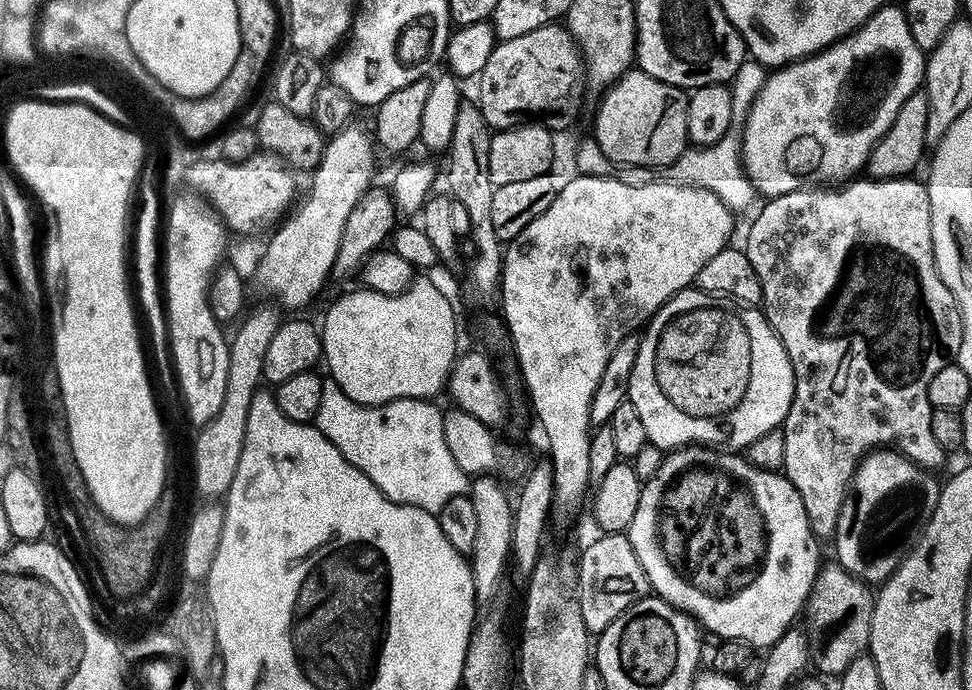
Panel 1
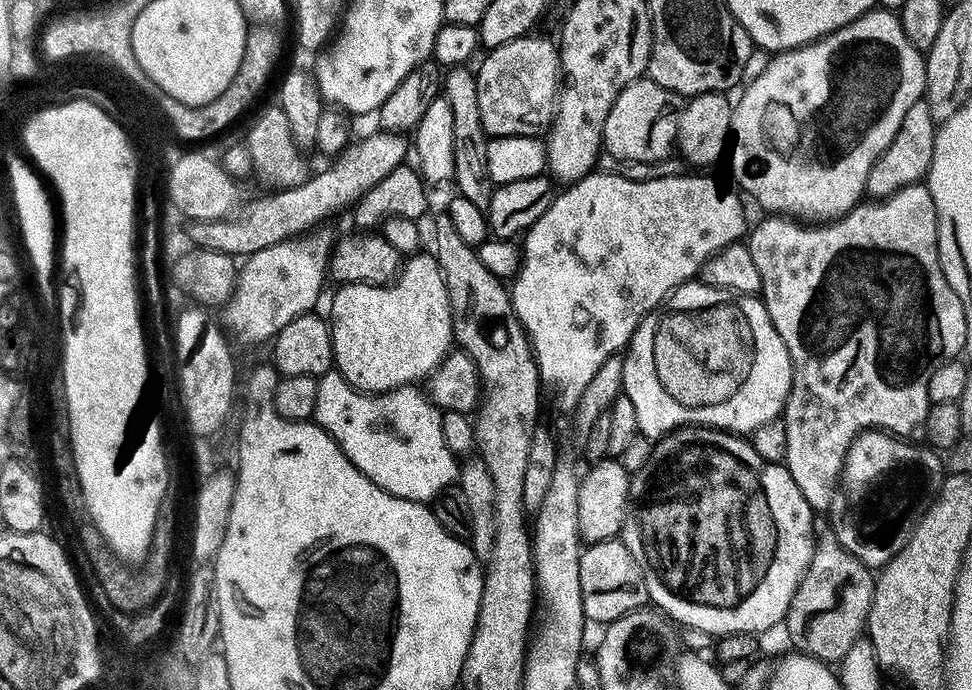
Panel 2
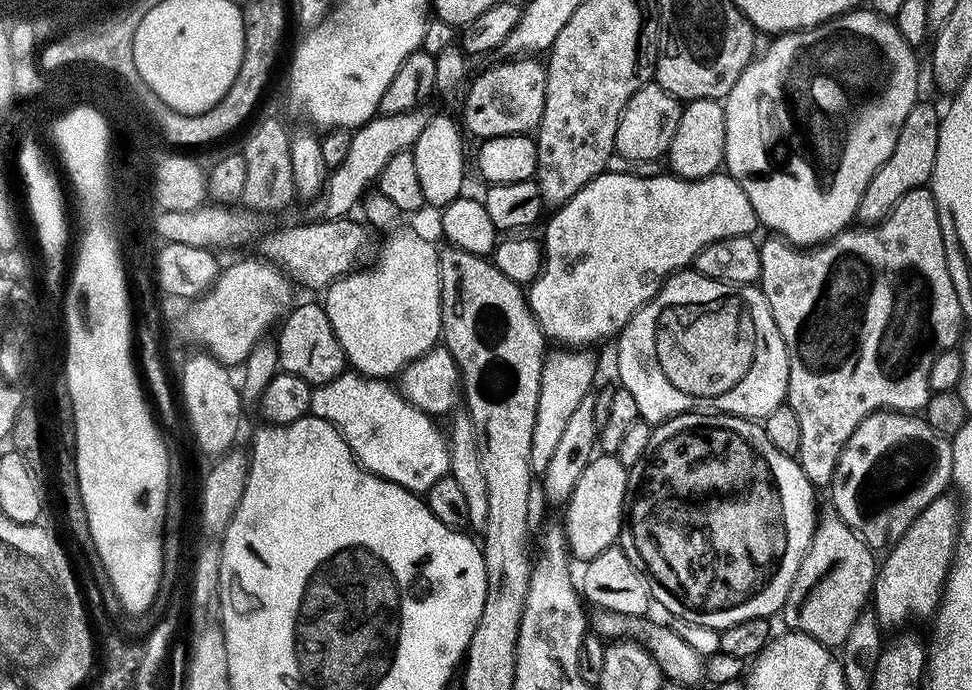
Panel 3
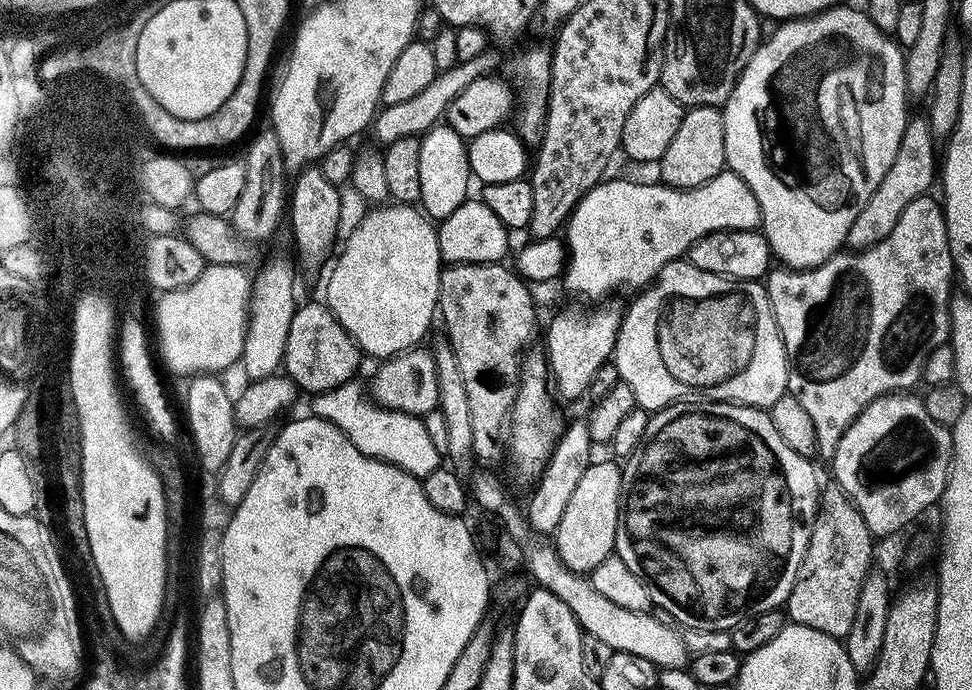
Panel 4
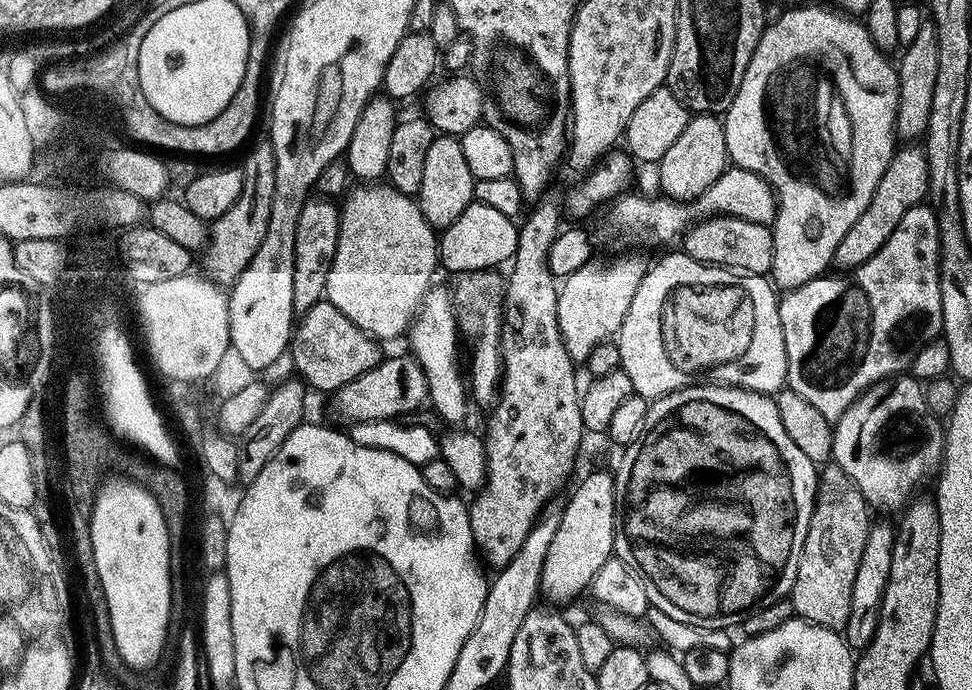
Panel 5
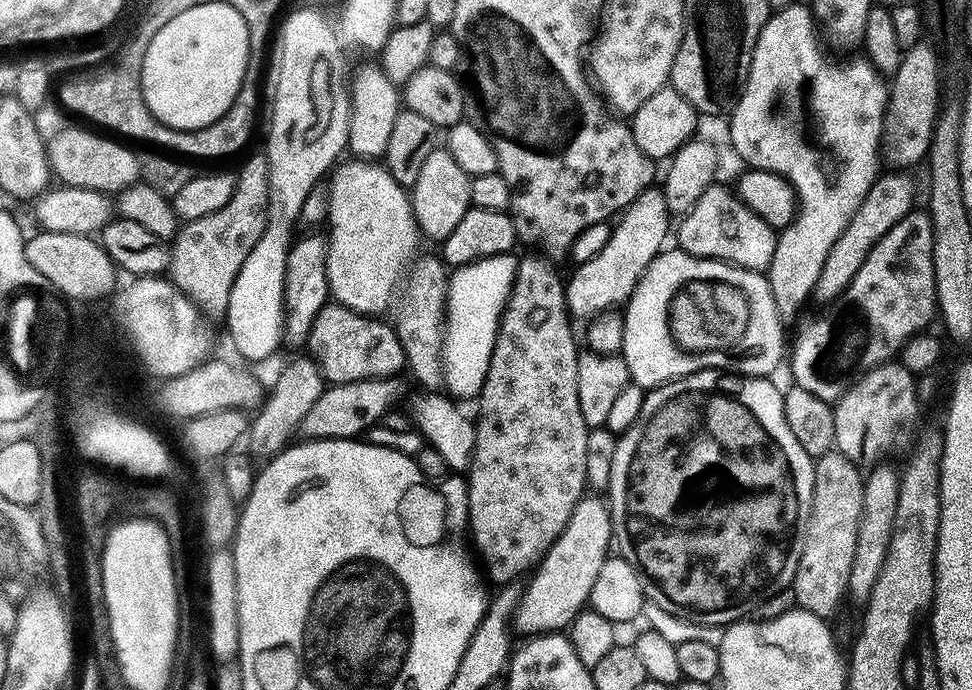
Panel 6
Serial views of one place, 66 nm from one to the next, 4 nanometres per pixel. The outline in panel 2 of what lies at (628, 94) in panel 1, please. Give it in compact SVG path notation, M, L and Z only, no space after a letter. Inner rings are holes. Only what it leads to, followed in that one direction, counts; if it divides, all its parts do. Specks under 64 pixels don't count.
M641 78L626 86L610 106L610 118L604 127L603 151L619 160L633 160L653 166L667 158L676 148L678 118L684 109L685 97L658 86L658 82Z

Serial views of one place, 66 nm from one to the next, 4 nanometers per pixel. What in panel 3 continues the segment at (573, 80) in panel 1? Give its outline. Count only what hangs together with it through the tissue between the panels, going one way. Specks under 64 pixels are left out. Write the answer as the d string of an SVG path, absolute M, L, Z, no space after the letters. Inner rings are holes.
M504 58L499 61L501 64L486 69L476 81L472 80L464 96L463 131L480 136L481 141L535 133L544 113L548 77L547 67L536 60L539 59Z

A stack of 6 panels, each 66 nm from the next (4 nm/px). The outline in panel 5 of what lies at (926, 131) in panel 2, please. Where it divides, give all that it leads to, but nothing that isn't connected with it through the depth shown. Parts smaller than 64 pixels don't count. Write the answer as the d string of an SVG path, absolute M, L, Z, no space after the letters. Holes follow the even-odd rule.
M912 142L907 146L897 147L892 153L890 166L886 166L886 174L882 174L882 182L878 182L878 190L874 190L874 198L870 198L870 206L862 210L858 222L846 230L846 238L838 242L836 247L835 267L849 268L855 270L861 268L898 230L898 222L914 206L925 203L928 195L928 163L923 147L919 143Z

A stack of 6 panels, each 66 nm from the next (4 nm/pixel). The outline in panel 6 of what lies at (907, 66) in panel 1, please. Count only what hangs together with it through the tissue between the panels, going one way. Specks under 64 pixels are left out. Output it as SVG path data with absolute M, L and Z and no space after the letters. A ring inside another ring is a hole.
M792 4L781 12L773 11L766 26L762 26L762 34L758 34L748 81L735 110L730 114L732 144L737 154L748 163L745 165L752 170L778 174L796 189L796 219L779 233L774 258L766 270L776 309L784 318L798 315L804 299L807 301L811 297L830 246L838 242L842 230L846 230L850 218L854 218L858 206L862 206L866 194L882 172L880 139L884 129L884 111L888 106L889 85L863 55L849 55L852 56L849 60L831 60L827 54L811 7ZM808 108L816 116L824 116L828 112L828 132L832 135L828 160L824 160L823 154L808 141Z

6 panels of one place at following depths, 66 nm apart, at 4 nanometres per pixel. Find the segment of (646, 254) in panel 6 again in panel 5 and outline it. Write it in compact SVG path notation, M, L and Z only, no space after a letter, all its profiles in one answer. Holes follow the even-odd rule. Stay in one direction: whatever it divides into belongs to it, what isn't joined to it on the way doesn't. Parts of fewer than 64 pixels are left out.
M620 256L605 268L588 272L587 267L582 267L563 277L558 288L558 326L572 361L587 361L595 347L619 333L626 310L630 310L630 302L634 302L634 294L649 267L649 261L640 256Z

